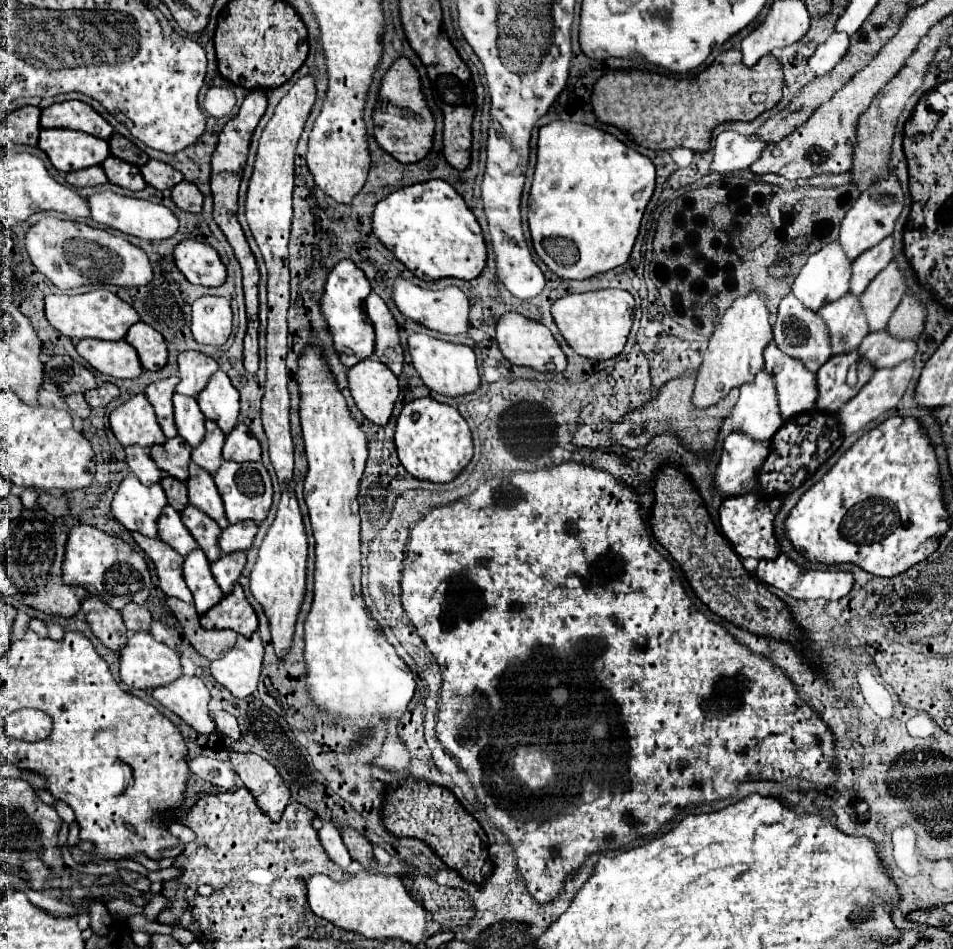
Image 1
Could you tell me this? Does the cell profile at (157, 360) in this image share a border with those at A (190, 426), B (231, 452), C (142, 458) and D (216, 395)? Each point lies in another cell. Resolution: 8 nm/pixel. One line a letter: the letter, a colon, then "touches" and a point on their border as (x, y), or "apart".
A: apart
B: apart
C: apart
D: apart

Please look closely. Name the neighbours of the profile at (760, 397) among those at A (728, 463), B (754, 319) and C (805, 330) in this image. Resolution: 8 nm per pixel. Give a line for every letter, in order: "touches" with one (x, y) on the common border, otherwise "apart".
A: touches (751, 436)
B: touches (752, 379)
C: apart

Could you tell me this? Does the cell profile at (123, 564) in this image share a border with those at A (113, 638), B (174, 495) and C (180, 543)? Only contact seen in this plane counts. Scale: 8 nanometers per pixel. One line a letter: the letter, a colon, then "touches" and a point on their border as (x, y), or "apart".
A: touches (105, 602)
B: apart
C: apart

